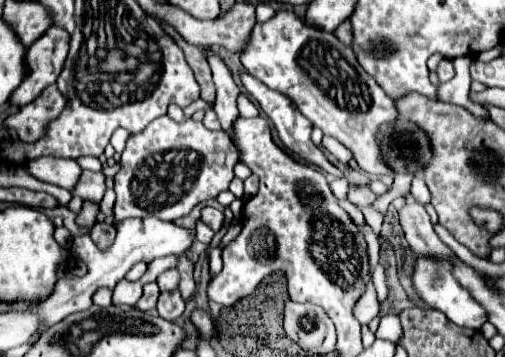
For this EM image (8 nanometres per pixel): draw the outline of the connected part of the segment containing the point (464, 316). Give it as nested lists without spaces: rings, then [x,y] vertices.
[[[416,255],[414,269],[412,269],[412,285],[418,293],[418,297],[426,305],[442,311],[458,327],[468,327],[468,329],[480,331],[482,325],[488,321],[488,315],[486,315],[484,307],[454,277],[454,265],[448,259],[430,259],[430,257],[418,257]]]

